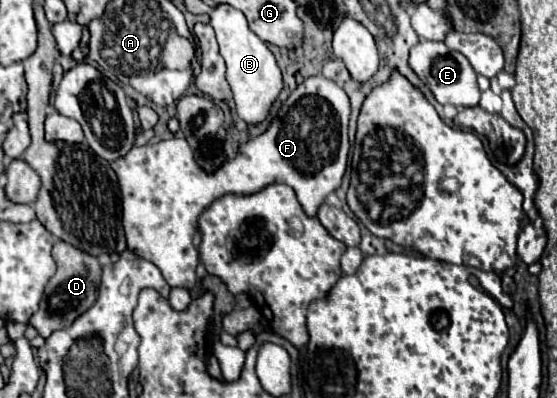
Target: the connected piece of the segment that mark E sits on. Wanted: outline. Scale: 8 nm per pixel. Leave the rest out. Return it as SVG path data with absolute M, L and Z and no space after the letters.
M421 41L411 49L409 63L413 71L425 81L425 85L431 89L435 99L445 105L451 103L455 107L473 107L479 103L479 87L477 87L477 73L469 65L469 61L461 55L451 51L445 43L441 41Z

